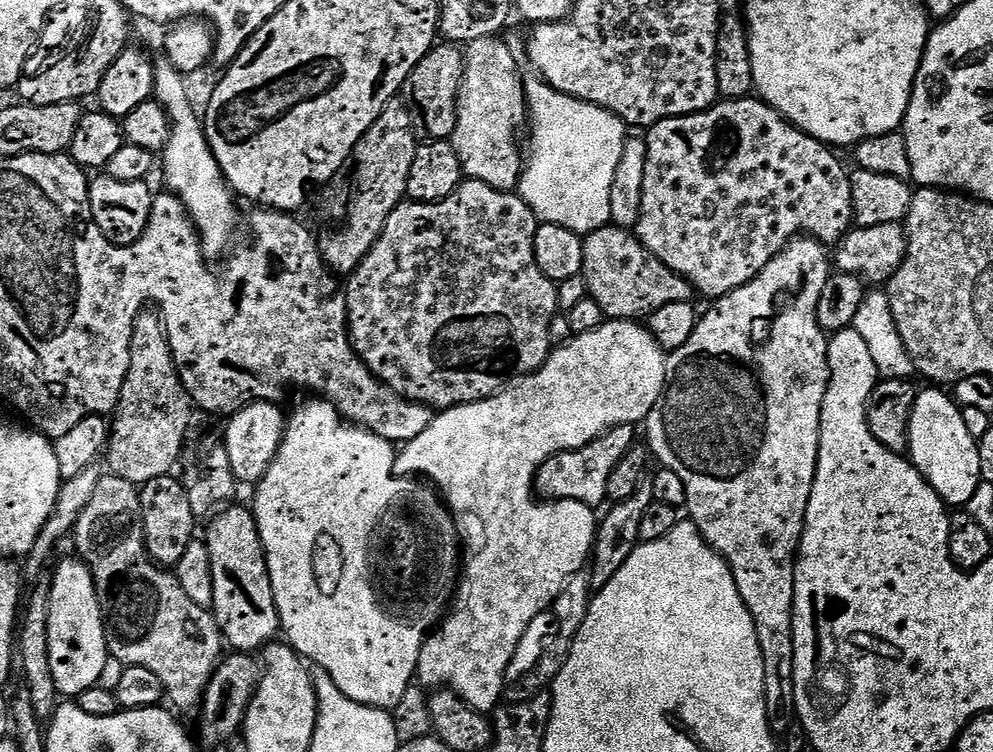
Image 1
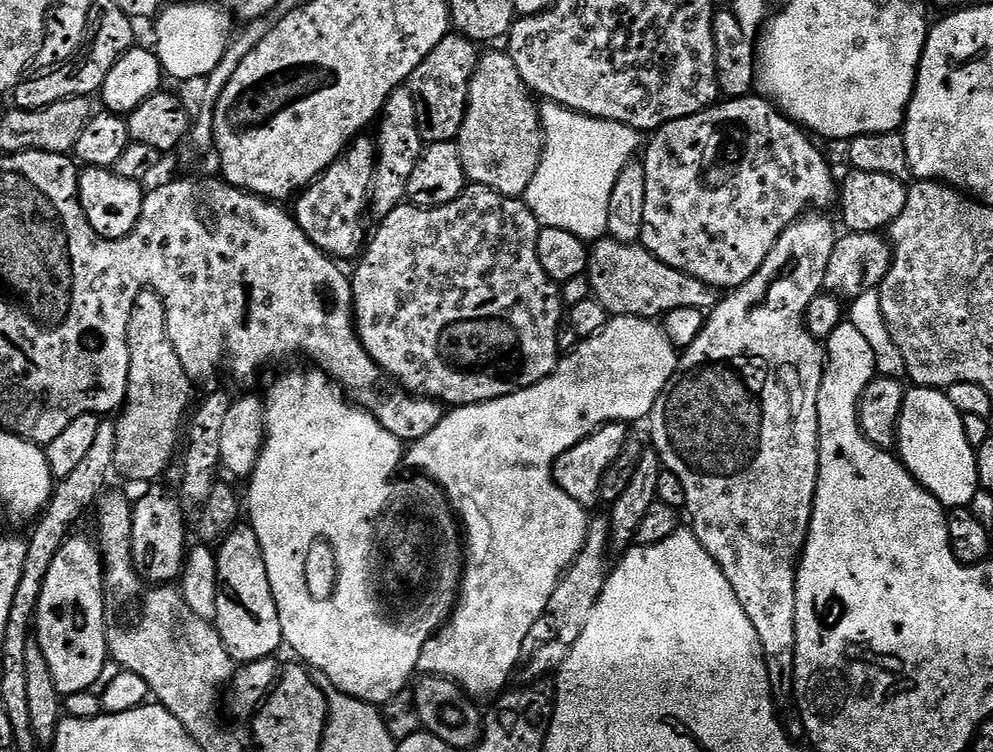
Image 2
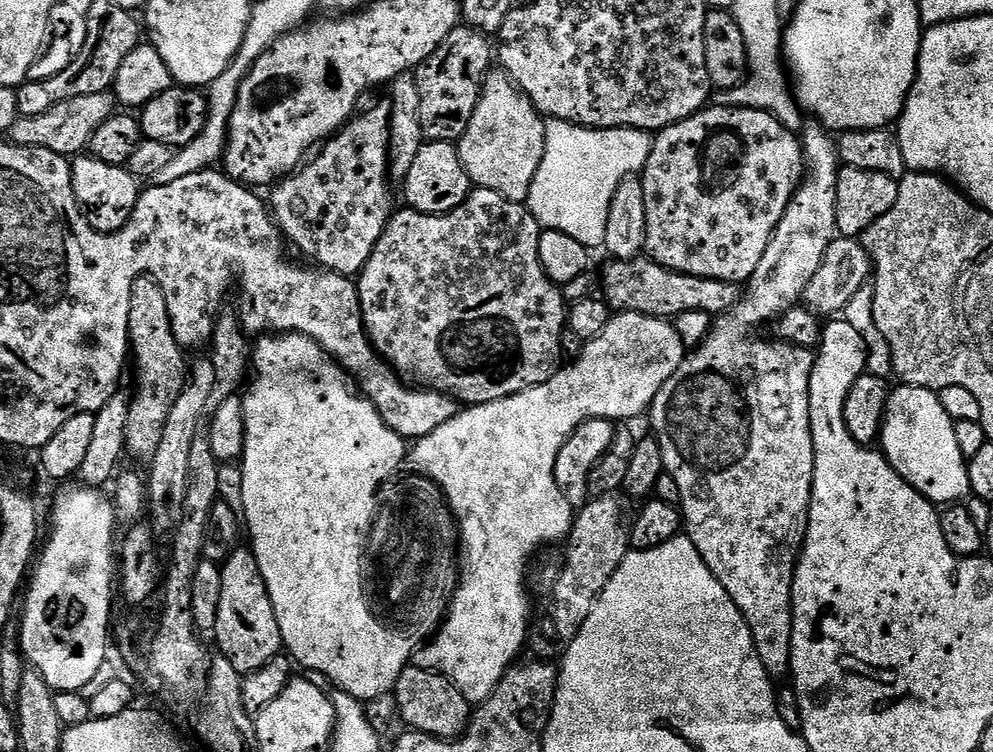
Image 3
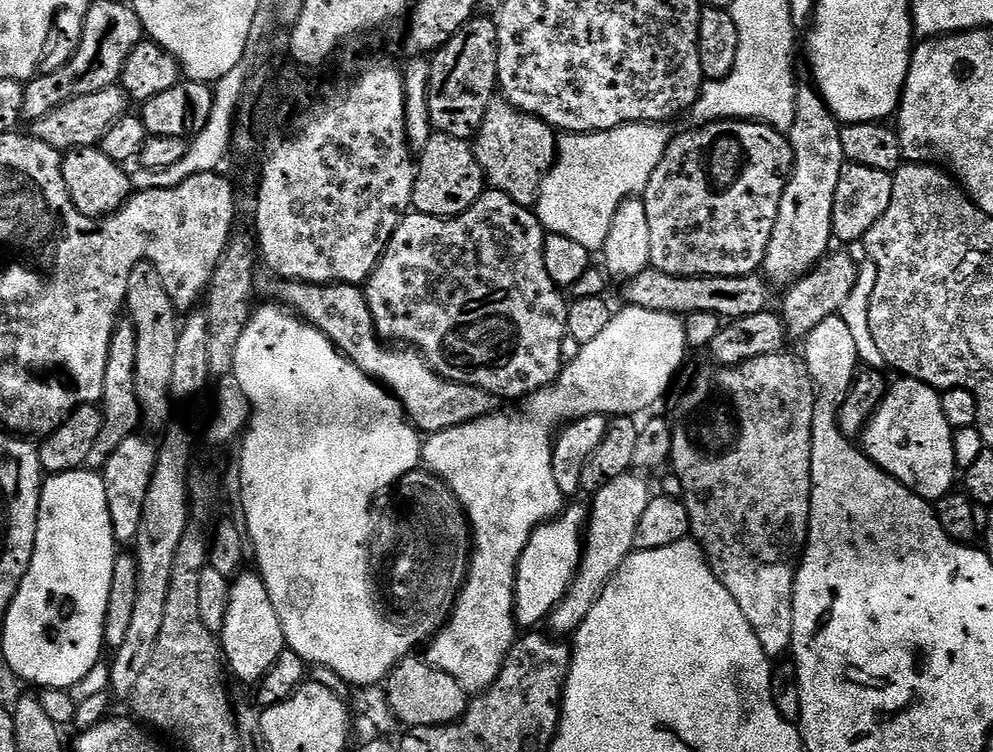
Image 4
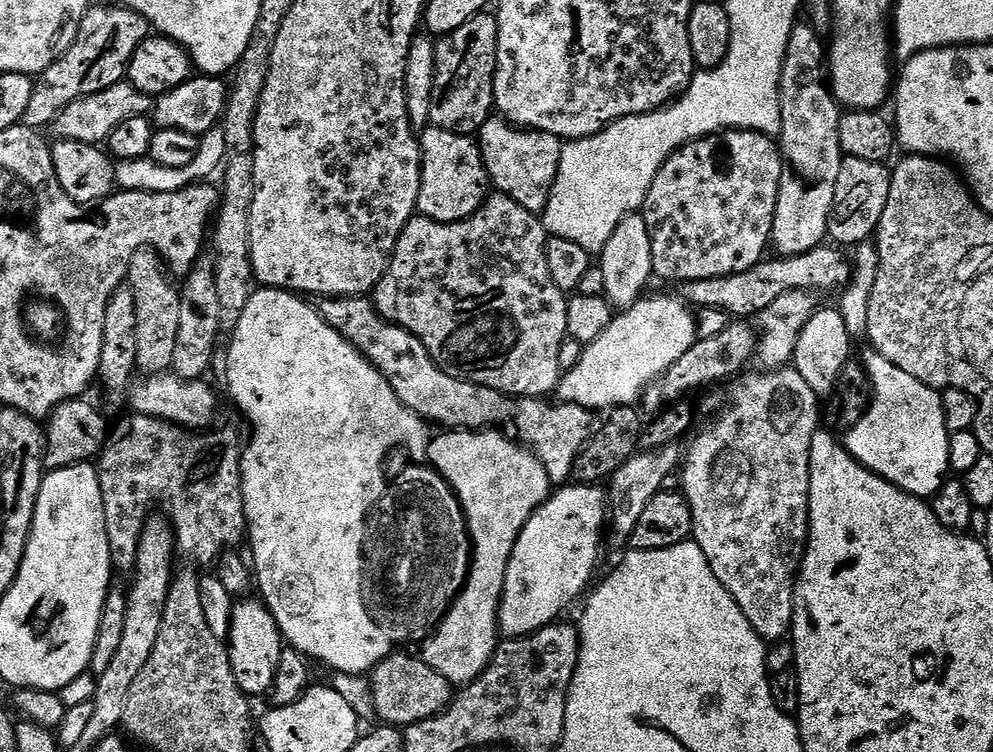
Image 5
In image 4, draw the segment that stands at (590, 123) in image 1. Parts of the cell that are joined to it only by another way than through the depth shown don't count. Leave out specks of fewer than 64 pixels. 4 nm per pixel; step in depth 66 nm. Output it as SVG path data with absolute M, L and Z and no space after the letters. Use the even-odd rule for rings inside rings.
M663 123L623 124L605 132L581 132L559 137L556 162L546 174L540 196L534 205L536 217L545 233L562 234L596 254L610 234L614 210L624 200L643 193L650 174L662 162L662 154L670 139Z

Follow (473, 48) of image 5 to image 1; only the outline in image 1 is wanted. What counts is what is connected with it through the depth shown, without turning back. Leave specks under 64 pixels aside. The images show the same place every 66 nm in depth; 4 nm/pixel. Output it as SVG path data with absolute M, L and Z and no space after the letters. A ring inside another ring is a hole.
M447 42L437 43L414 66L414 70L408 75L407 82L402 89L402 99L408 103L412 126L420 138L451 141L456 129L456 99L464 73L464 54L457 45Z

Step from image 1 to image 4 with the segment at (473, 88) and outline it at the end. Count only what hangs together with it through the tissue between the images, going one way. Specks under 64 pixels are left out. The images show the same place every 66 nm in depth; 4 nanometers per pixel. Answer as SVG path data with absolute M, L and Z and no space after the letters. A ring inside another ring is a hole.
M507 102L490 105L474 137L476 160L484 171L485 181L523 208L532 208L539 198L542 182L556 162L557 147L557 133L544 120L520 112Z

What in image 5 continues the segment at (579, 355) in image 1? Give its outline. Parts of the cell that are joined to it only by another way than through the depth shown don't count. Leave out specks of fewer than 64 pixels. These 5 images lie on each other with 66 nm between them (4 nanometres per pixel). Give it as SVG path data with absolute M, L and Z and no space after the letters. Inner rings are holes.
M650 296L637 300L629 308L613 315L610 326L606 326L602 338L587 345L578 364L561 375L558 396L563 403L577 404L593 410L639 405L644 393L659 380L660 375L670 370L670 366L674 366L674 362L678 362L678 358L682 358L686 350L690 350L692 343L698 339L693 309L680 298L675 300L672 296ZM444 430L436 441L426 448L426 460L441 476L460 500L464 510L464 519L468 522L468 534L472 542L472 558L468 569L468 579L459 596L452 602L436 631L423 641L422 658L442 678L446 678L454 686L472 684L486 670L496 653L498 643L498 625L496 611L500 608L500 599L506 586L506 566L510 566L510 554L514 550L514 542L518 542L518 534L526 526L526 522L539 510L541 504L548 499L554 485L548 481L542 462L523 444L509 440L499 430Z

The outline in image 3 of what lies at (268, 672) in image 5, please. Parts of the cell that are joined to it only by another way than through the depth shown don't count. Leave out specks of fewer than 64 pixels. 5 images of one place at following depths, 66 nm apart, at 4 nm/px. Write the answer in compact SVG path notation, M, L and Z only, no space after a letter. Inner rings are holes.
M241 546L232 553L232 557L225 560L220 573L222 574L222 602L218 604L218 622L214 629L214 635L216 635L216 644L220 649L218 649L219 655L224 656L232 665L234 670L238 670L242 674L247 674L250 672L257 672L262 666L266 666L266 662L270 662L270 658L281 655L282 652L282 641L280 639L280 627L278 626L278 618L274 614L274 606L270 602L270 594L268 593L268 587L266 582L262 578L262 570L258 566L256 561L256 556L247 547Z

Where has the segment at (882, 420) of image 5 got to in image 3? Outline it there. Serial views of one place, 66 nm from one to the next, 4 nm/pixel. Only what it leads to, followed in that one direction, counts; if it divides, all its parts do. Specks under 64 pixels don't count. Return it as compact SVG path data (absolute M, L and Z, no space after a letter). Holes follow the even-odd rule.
M900 386L888 400L879 447L896 473L937 506L951 506L963 501L972 490L968 461L958 446L955 429L956 421L946 414L933 389Z

